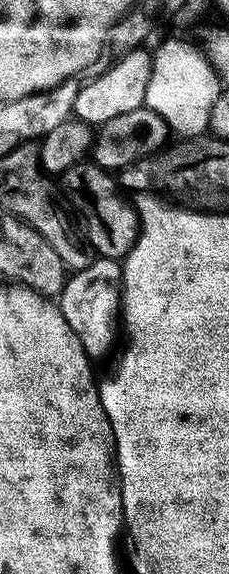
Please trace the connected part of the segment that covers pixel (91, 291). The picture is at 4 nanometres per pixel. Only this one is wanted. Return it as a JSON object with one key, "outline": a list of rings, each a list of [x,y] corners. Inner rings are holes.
{"outline":[[[92,257],[91,263],[85,268],[74,271],[68,277],[63,290],[57,296],[57,305],[65,316],[69,328],[83,341],[83,346],[89,352],[95,352],[111,342],[111,325],[116,325],[117,315],[121,310],[121,291],[123,289],[123,268],[114,258]]]}

